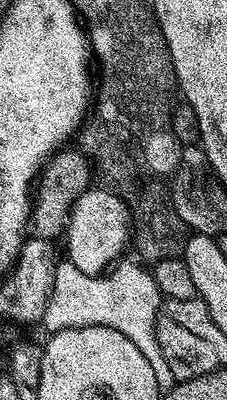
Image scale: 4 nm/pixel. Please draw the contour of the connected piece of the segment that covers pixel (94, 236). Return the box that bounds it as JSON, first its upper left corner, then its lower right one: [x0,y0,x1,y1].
[65,187,132,277]

